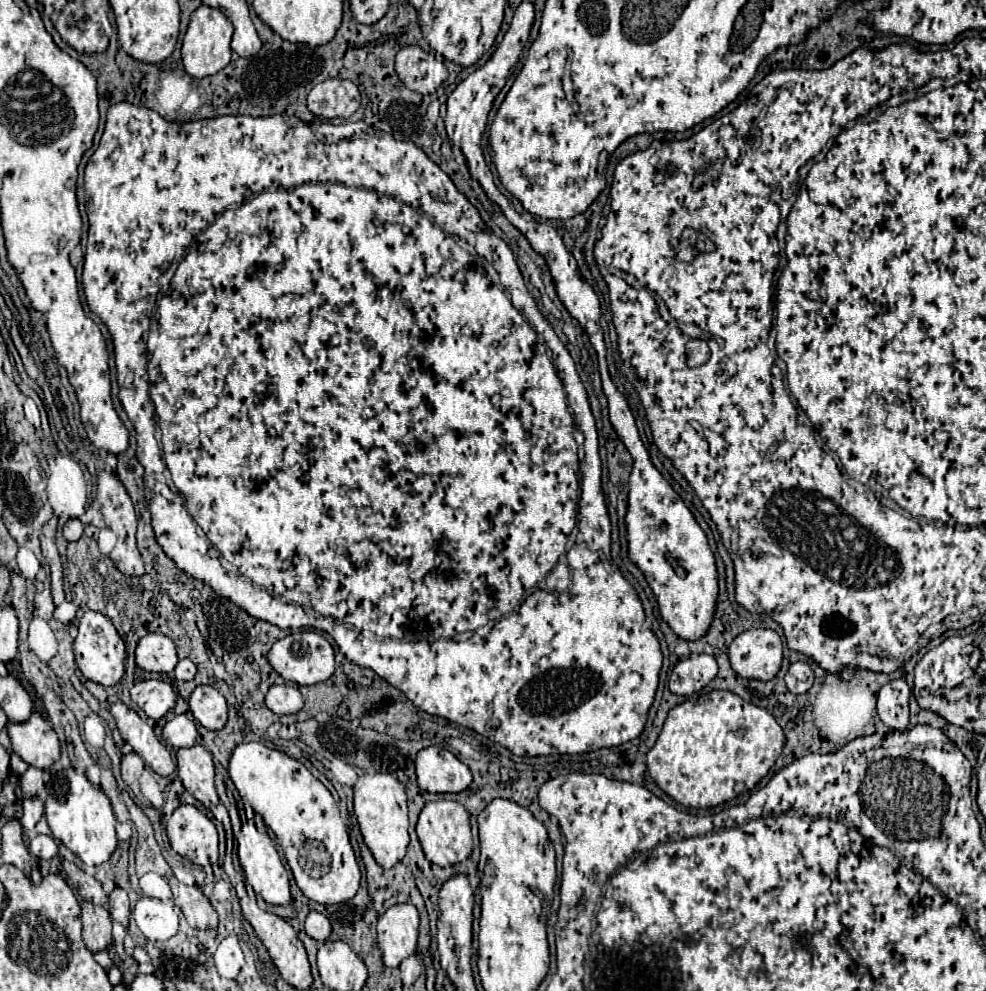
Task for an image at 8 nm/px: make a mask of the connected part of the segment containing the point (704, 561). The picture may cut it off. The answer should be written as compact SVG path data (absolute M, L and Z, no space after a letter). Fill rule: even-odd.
M597 331L595 335L591 335L589 341L597 351L603 391L609 401L611 425L635 461L629 479L629 509L625 517L629 559L645 573L657 597L661 617L669 623L669 627L681 639L699 639L707 633L707 627L711 625L711 615L715 611L715 599L717 599L715 557L693 513L687 509L683 499L673 491L673 487L663 479L663 475L651 463L649 453L639 439L633 413L609 377L603 333Z

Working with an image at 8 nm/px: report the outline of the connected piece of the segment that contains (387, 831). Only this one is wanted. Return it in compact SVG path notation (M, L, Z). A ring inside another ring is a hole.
M389 773L361 775L355 783L355 817L365 839L365 845L371 849L375 861L381 867L393 867L407 853L409 845L409 821L407 821L407 795L403 783Z

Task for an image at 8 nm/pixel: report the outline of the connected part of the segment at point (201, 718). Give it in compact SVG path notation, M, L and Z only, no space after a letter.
M199 685L191 699L189 699L191 713L197 723L201 723L209 731L219 731L227 723L227 703L225 697L209 687L209 685Z

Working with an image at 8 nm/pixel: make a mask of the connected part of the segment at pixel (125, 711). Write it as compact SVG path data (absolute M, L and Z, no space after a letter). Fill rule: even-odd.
M115 703L111 709L111 715L117 721L119 733L133 747L133 751L145 761L147 767L151 767L155 773L167 777L175 771L175 763L167 747L155 737L153 727L149 727L131 707L125 703Z

